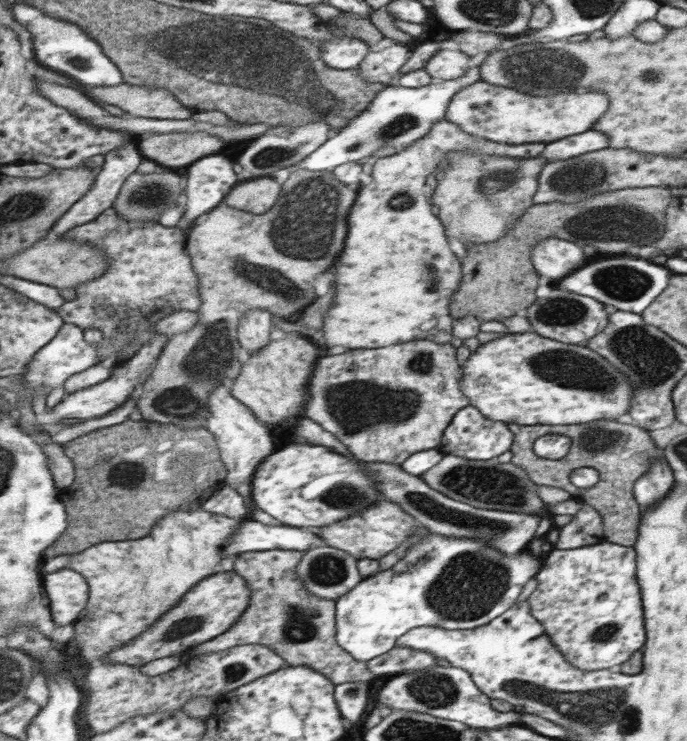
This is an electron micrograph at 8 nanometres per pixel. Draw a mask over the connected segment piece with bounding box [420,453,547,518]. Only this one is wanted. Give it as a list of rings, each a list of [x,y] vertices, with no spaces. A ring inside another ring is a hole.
[[[444,454],[436,466],[429,468],[420,479],[447,498],[464,502],[474,508],[515,512],[530,516],[545,516],[547,506],[537,494],[537,484],[529,479],[523,469],[509,463],[499,463],[496,458],[469,460]]]

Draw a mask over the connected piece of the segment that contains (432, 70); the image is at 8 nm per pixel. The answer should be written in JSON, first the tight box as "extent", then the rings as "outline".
{"extent":[422,50,469,80],"outline":[[[439,50],[427,63],[423,64],[422,69],[433,80],[450,80],[463,75],[467,70],[469,57],[463,56],[463,52],[455,50]]]}

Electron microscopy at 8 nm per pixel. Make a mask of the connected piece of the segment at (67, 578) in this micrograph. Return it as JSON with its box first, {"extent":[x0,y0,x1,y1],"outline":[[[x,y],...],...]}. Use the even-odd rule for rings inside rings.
{"extent":[43,568,90,624],"outline":[[[65,568],[45,576],[43,585],[55,624],[75,624],[89,603],[90,586],[87,578],[75,570]]]}

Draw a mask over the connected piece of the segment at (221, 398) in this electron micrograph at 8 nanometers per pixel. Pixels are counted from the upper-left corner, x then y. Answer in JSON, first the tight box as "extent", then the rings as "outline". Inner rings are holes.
{"extent":[209,386,273,488],"outline":[[[217,386],[209,394],[209,432],[216,436],[217,444],[220,447],[221,460],[224,461],[228,474],[225,475],[225,484],[229,488],[239,488],[241,484],[248,484],[253,478],[253,472],[261,458],[269,456],[273,452],[273,440],[269,436],[269,430],[264,423],[259,422],[253,412],[236,398],[229,394],[225,386]]]}

